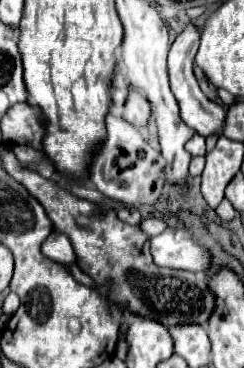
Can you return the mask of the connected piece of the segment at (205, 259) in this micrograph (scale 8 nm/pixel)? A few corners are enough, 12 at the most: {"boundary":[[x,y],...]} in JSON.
{"boundary":[[172,229],[152,237],[160,267],[204,273],[212,255]]}

